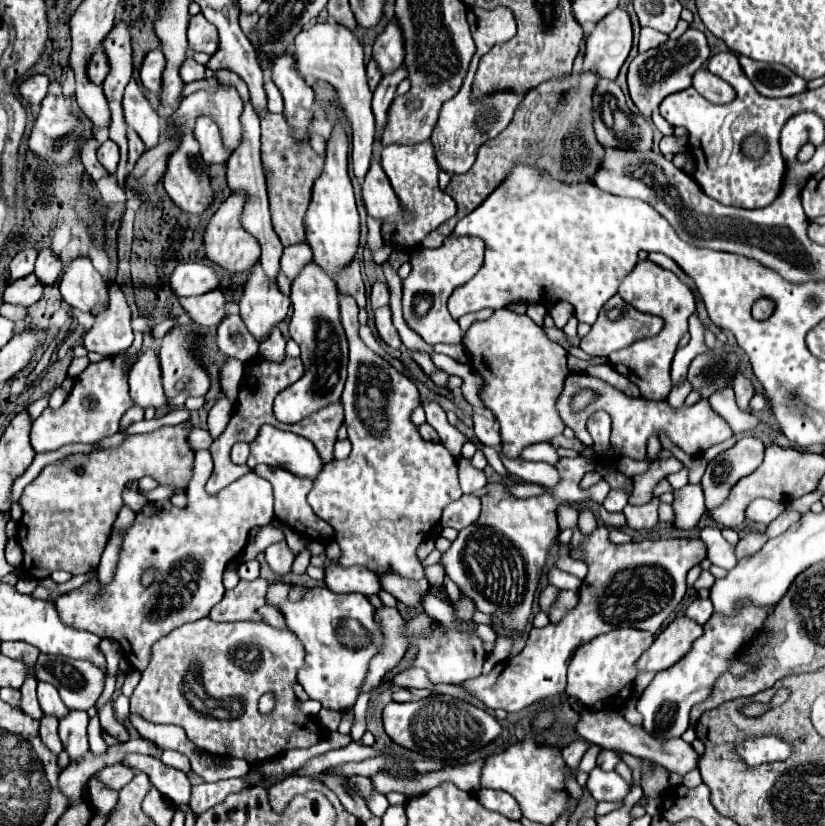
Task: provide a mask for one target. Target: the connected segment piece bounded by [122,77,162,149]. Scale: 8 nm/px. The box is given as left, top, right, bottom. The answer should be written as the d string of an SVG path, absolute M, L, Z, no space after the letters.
M134 77L126 85L122 107L124 107L126 123L140 135L140 139L146 145L146 149L156 147L158 141L160 141L162 119L154 111L154 107L150 105L150 101L144 97L142 87L138 85L138 81Z

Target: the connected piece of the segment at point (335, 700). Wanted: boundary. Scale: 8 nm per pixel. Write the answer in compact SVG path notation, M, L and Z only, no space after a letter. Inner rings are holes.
M276 583L274 587L270 587L268 603L278 605L282 609L288 629L294 631L304 645L306 667L298 671L298 683L304 687L308 697L320 701L324 709L334 711L350 709L362 691L370 659L380 653L380 647L384 643L384 633L380 623L376 621L374 605L364 595L338 595L326 587L314 587L300 603L290 603L286 599L288 591L290 585ZM344 619L358 619L362 627L370 631L372 639L366 647L358 651L336 651L336 635Z

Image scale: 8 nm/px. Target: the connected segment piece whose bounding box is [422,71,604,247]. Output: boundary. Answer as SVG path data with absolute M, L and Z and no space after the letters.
M582 71L544 81L538 87L530 89L524 101L518 105L512 123L498 137L486 141L480 147L472 169L464 175L452 175L444 191L456 201L458 215L442 223L438 231L432 231L422 241L422 245L440 247L442 241L454 231L458 219L474 211L474 207L478 207L478 203L482 203L482 199L486 199L486 195L490 195L494 187L498 187L502 175L506 175L506 171L510 171L516 161L536 163L536 167L550 171L550 175L556 175L556 179L562 179L566 183L592 181L594 171L600 167L600 159L604 155L604 149L594 135L590 111L590 95L596 83L598 75L594 71Z

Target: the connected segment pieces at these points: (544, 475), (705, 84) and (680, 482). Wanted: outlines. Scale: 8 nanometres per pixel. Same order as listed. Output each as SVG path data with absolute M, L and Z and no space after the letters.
M500 455L500 457L502 457L504 467L510 473L514 473L516 477L520 477L528 483L536 483L536 485L542 485L542 487L546 487L546 485L550 487L550 485L558 483L558 471L556 471L556 467L552 467L548 463L530 463L530 461L524 461L524 459L510 461L504 455Z
M700 69L694 73L694 79L692 79L692 87L704 95L708 101L714 101L714 103L730 103L734 99L734 89L718 79L716 75L712 75L708 69Z
M684 467L680 472L669 475L667 480L674 490L679 490L688 484L688 474L688 469Z

